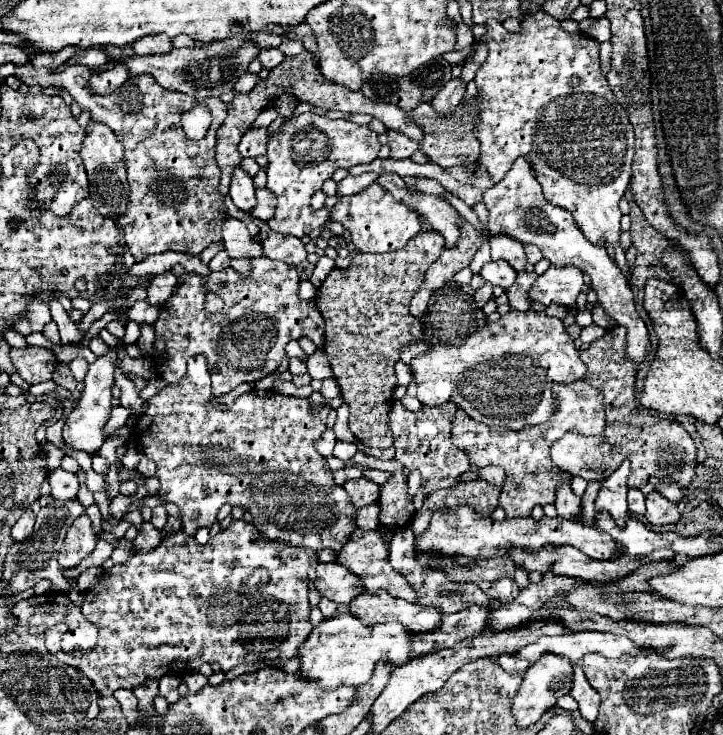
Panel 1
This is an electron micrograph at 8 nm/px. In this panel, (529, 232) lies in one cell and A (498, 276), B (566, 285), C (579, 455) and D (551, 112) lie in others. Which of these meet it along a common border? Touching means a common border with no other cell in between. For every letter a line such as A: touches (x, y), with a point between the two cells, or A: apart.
A: apart
B: touches (569, 265)
C: touches (624, 347)
D: touches (551, 202)

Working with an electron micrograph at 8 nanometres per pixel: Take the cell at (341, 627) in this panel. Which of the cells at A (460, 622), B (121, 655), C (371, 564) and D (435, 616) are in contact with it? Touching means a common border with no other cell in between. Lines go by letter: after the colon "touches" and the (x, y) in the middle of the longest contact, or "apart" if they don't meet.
A: touches (412, 646)
B: touches (304, 642)
C: apart
D: touches (381, 623)

